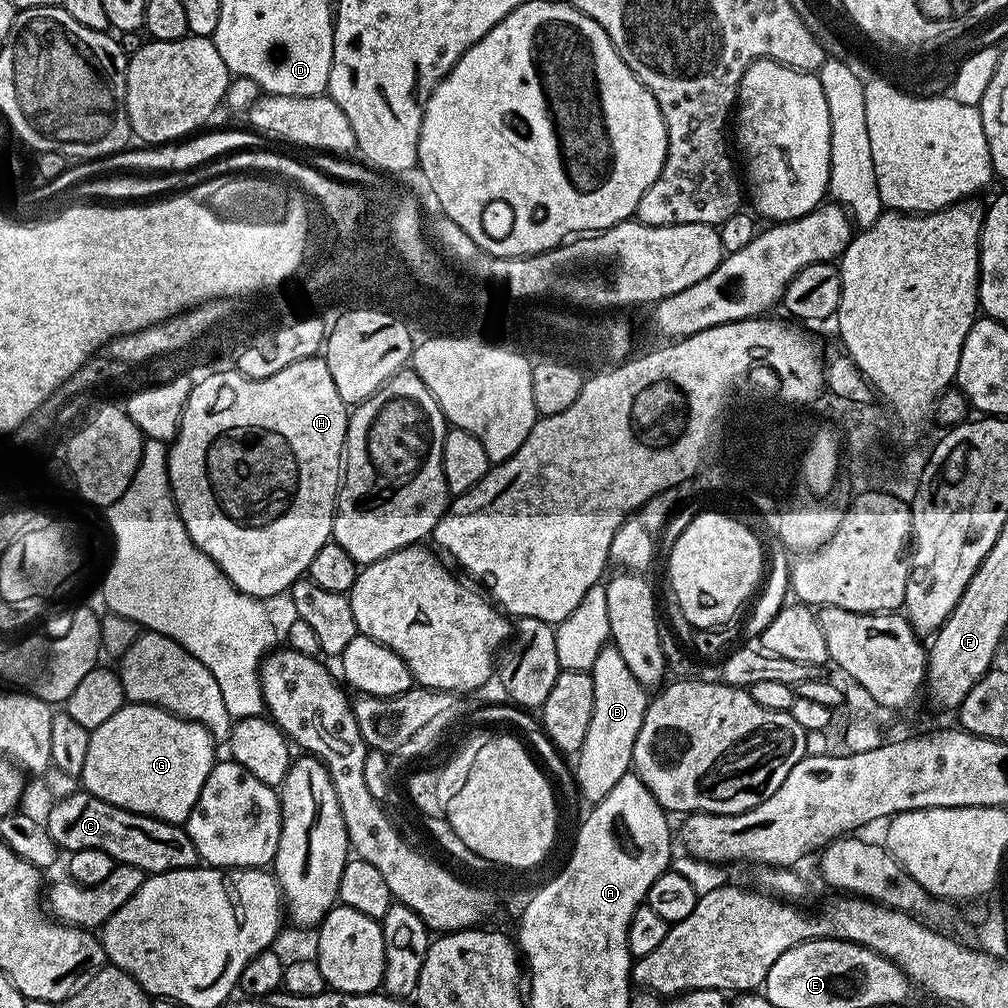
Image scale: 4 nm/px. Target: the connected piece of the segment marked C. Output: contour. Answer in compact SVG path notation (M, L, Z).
M83 790L76 791L70 797L55 801L52 806L48 816L46 815L48 833L50 838L54 838L57 849L64 851L65 848L65 853L71 854L78 850L102 850L106 854L110 854L110 858L117 864L129 864L142 870L145 874L197 867L198 857L194 850L194 842L190 842L187 831L181 825L119 808Z

